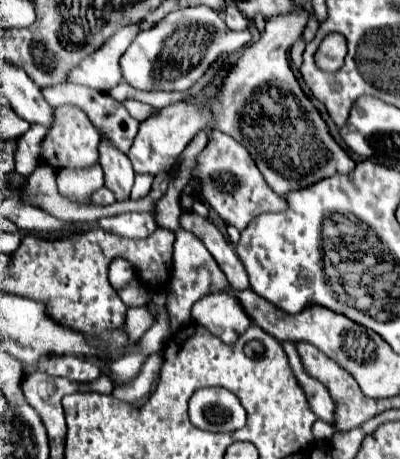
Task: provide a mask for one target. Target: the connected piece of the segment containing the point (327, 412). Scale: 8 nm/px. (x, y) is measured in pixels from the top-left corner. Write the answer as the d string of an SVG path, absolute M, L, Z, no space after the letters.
M283 342L283 350L287 352L289 364L291 364L293 372L295 372L295 378L297 378L299 384L303 386L305 396L307 396L311 408L315 410L315 414L317 414L321 420L335 420L335 414L333 414L335 402L333 402L329 390L327 390L319 380L311 378L311 376L305 372L305 368L303 368L303 364L301 364L301 358L299 358L299 354L297 354L297 348L291 346L291 342Z

